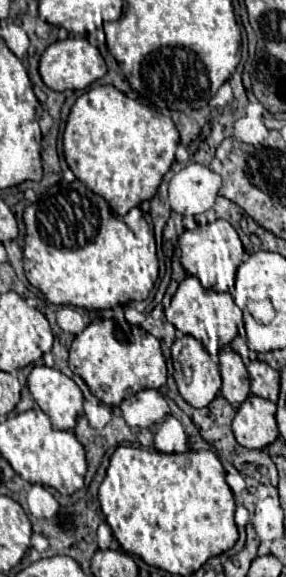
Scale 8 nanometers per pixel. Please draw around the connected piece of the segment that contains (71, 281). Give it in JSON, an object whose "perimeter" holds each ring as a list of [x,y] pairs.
{"perimeter":[[[79,180],[71,184],[57,184],[37,202],[29,204],[23,214],[25,220],[25,272],[31,286],[39,288],[47,302],[57,306],[79,306],[85,310],[107,310],[115,306],[125,306],[133,300],[145,300],[159,276],[159,264],[155,256],[155,238],[149,230],[139,208],[131,210],[127,218],[117,218],[111,214],[109,204],[87,190]]]}

